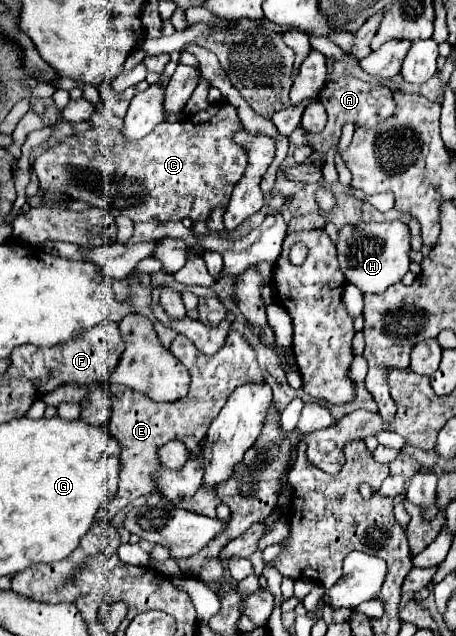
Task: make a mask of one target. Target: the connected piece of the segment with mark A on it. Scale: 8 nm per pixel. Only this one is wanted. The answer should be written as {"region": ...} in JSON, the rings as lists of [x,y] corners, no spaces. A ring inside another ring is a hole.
{"region":[[[340,77],[338,81],[328,83],[322,89],[322,105],[328,111],[328,123],[322,133],[314,135],[308,133],[308,139],[312,147],[320,153],[326,153],[332,145],[340,141],[340,131],[344,123],[358,123],[360,127],[376,127],[380,121],[388,119],[394,113],[394,101],[392,101],[392,91],[386,87],[376,87],[366,81],[360,81],[356,77]]]}

